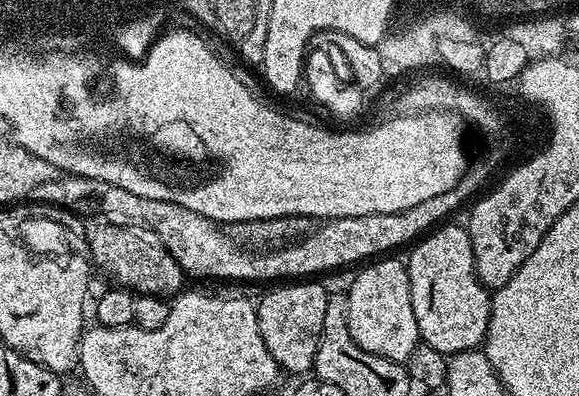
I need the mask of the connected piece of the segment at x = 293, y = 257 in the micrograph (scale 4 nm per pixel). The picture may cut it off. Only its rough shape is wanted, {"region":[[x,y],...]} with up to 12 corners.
{"region":[[76,174],[36,203],[152,229],[192,279],[275,284],[410,247],[468,201],[333,218],[246,250],[169,200]]}

